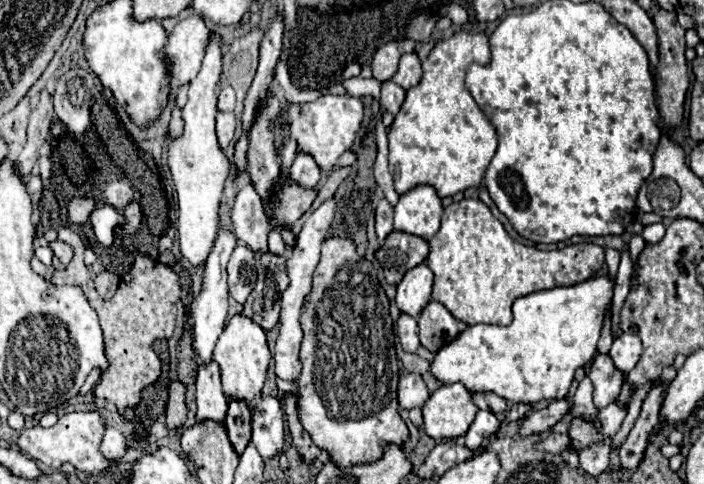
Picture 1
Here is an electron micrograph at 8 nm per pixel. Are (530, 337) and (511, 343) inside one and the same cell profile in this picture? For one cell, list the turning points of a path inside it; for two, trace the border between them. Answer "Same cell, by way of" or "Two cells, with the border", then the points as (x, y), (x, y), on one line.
Same cell, by way of (521, 342)

